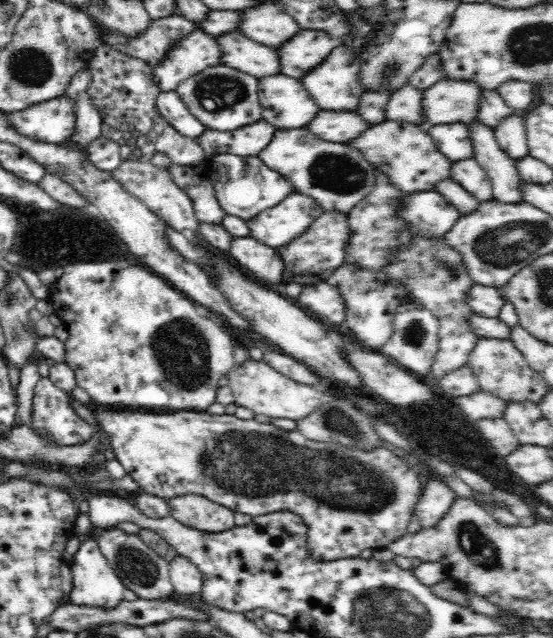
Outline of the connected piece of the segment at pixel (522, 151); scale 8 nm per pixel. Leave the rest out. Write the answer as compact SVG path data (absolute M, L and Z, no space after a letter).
M512 116L493 131L500 148L514 161L530 156L523 117Z

